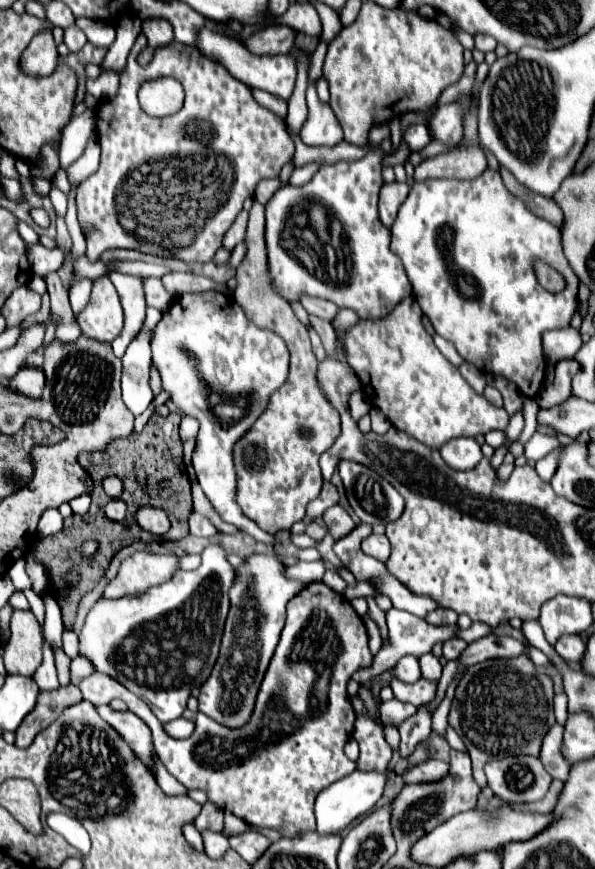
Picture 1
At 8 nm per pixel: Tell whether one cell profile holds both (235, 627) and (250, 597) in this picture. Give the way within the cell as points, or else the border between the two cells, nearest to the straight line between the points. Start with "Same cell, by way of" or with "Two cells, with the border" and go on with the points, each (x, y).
Same cell, by way of (241, 612)

